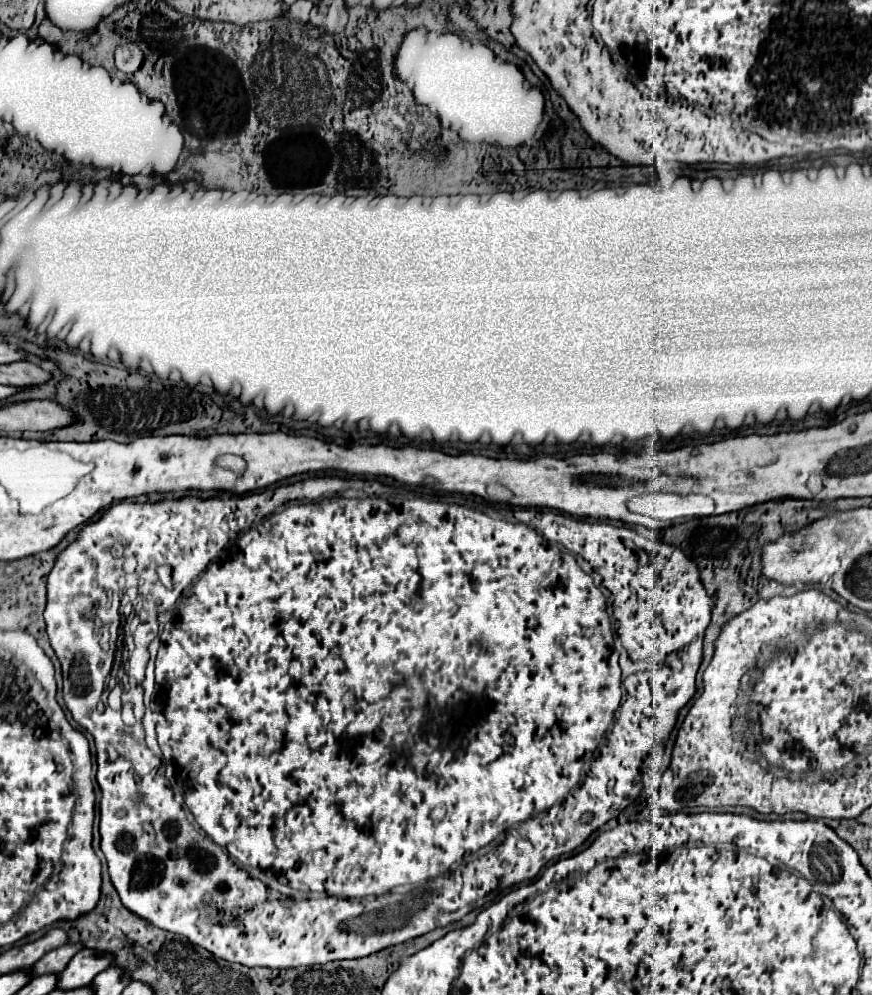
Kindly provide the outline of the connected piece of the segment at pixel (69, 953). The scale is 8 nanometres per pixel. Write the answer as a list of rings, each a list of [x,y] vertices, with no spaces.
[[[67,943],[59,949],[49,951],[47,955],[43,955],[39,959],[39,963],[33,965],[33,975],[43,975],[43,973],[59,973],[63,971],[63,967],[67,967],[67,963],[71,961],[73,955],[77,955],[83,949],[83,943]]]

